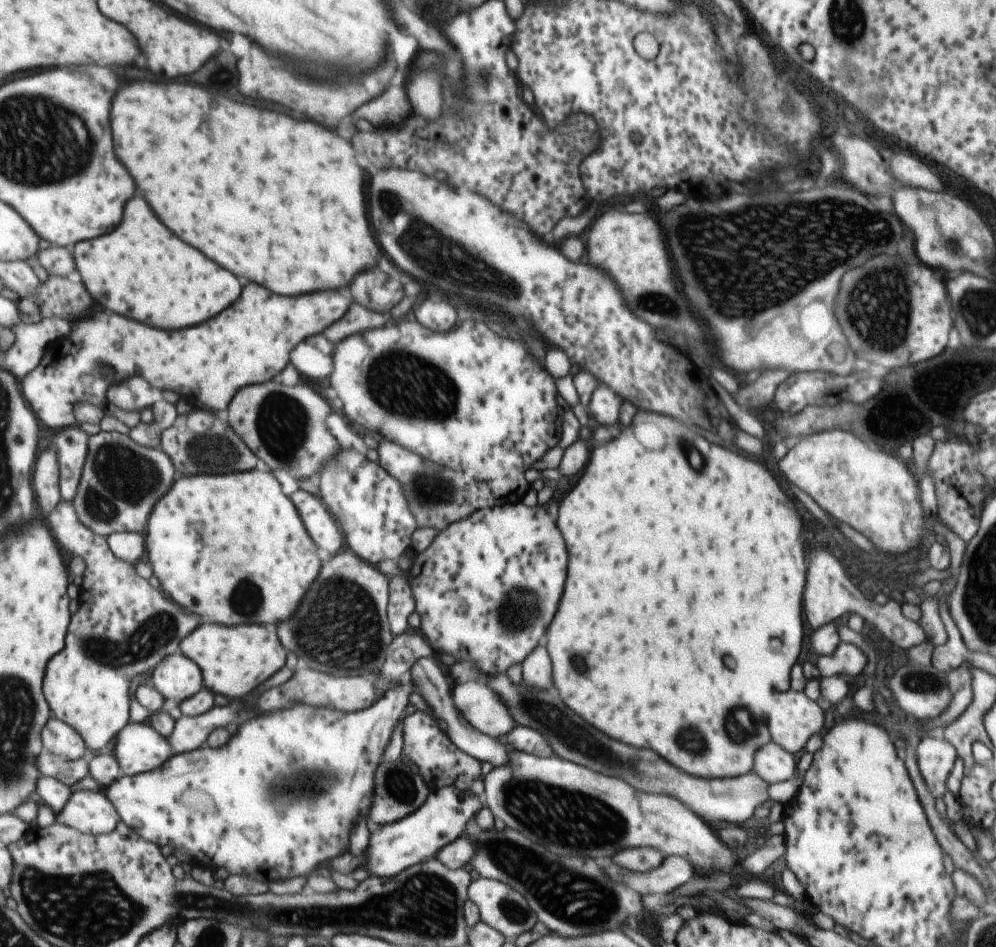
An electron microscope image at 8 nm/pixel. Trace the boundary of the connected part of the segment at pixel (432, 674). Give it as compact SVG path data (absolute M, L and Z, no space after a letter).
M431 653L431 656L417 658L417 660L411 664L411 668L407 670L407 676L408 681L413 684L413 690L416 688L421 690L421 696L427 707L431 710L431 716L435 718L434 721L437 723L439 730L442 731L459 750L471 755L471 758L475 758L479 763L489 762L491 766L507 766L507 764L509 764L509 748L507 748L507 744L505 743L505 737L491 738L491 736L481 734L473 729L471 725L463 719L461 714L455 710L447 688L445 676L443 676L443 669L440 666L437 656L435 653Z

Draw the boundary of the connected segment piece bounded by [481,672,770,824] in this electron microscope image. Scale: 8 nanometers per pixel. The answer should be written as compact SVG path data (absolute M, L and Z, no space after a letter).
M505 672L487 676L481 682L487 684L495 694L499 694L499 700L503 700L503 704L509 708L511 718L515 718L513 722L539 732L549 742L555 755L569 762L587 766L601 774L627 778L627 782L631 782L631 786L639 786L639 790L671 794L673 798L679 798L683 806L691 806L691 810L695 810L695 814L699 814L699 818L703 818L705 822L711 822L711 824L717 824L721 820L743 822L754 814L757 806L762 802L768 802L767 788L770 784L759 780L753 769L737 777L693 778L679 772L677 768L661 760L657 754L653 754L651 750L631 748L617 740L607 738L599 730L583 722L579 716L575 716L557 696L556 690L541 690L537 686L527 686L525 682L513 684Z

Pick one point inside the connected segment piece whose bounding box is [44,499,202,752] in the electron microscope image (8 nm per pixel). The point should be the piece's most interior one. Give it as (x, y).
(124, 627)

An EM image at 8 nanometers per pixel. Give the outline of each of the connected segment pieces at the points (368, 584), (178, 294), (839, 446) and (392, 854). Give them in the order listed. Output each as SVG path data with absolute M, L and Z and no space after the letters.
M345 547L322 567L319 578L307 592L307 598L301 602L299 610L289 620L283 620L279 624L277 633L283 646L293 652L302 665L313 670L338 677L363 676L369 680L369 674L381 670L387 646L393 640L386 615L388 578L389 576L381 573L377 566L367 564L355 552Z
M133 198L127 202L127 210L123 216L121 226L97 240L79 242L74 250L74 258L79 268L82 282L88 288L90 295L97 300L103 310L119 312L129 318L129 312L133 312L133 318L147 320L151 326L159 326L165 330L179 330L189 328L207 322L209 318L223 312L227 306L231 306L243 292L241 280L207 258L201 250L189 246L179 236L175 236L153 212L153 208L147 204L145 198Z
M840 429L806 436L781 458L779 470L791 484L807 492L819 508L833 518L847 522L873 546L891 555L919 548L923 534L923 514L919 490L911 472L891 454L869 450L858 436Z
M445 786L439 790L430 791L426 801L399 822L391 822L387 826L379 826L377 832L369 836L369 844L363 852L363 868L369 876L387 878L395 876L414 864L423 862L427 858L435 857L439 850L443 850L456 838L463 837L471 818L481 808L478 796L458 787Z

